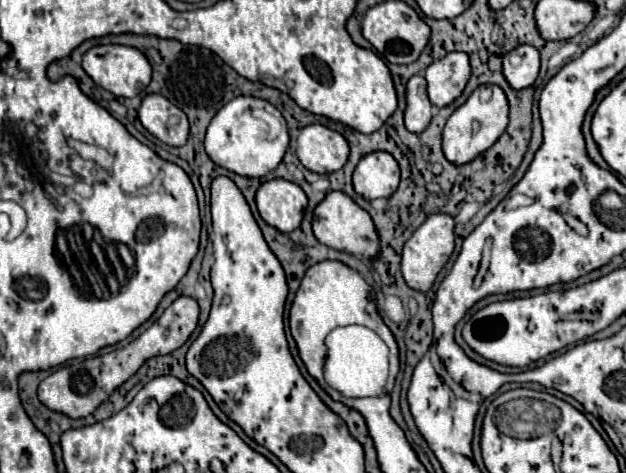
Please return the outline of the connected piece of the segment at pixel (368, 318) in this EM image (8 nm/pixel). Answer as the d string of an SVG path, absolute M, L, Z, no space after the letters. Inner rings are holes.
M324 260L322 264L314 264L306 270L296 298L290 308L290 332L296 340L300 358L308 370L308 374L326 390L326 382L322 380L322 344L330 330L346 324L362 324L372 328L384 344L390 348L390 374L398 374L398 344L394 334L382 322L378 308L376 308L376 294L370 284L356 272L350 270L346 264L338 260Z

